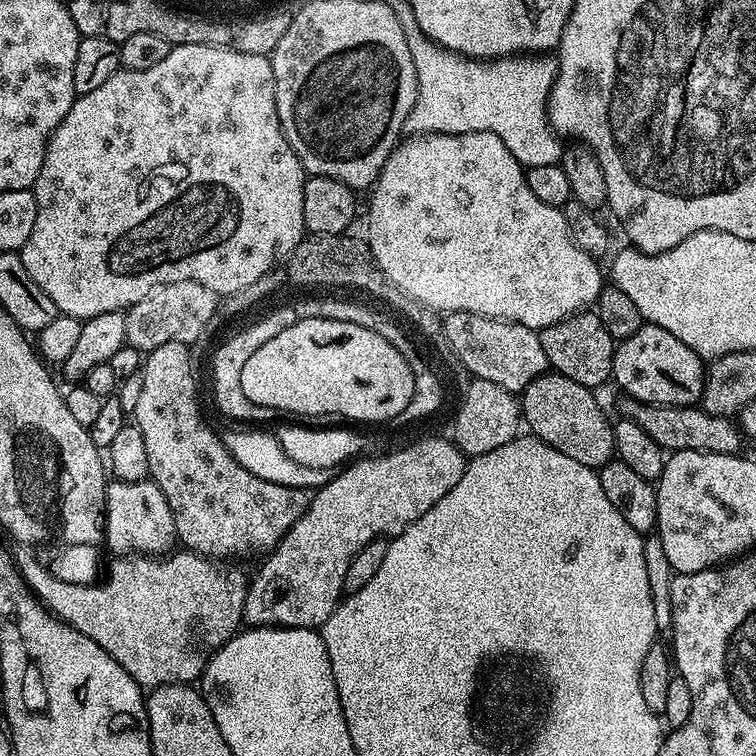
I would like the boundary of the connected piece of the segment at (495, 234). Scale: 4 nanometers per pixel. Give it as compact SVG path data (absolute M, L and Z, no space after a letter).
M425 132L423 136L408 136L407 138L401 139L393 152L386 158L386 162L380 171L380 177L376 179L376 183L371 189L370 195L372 195L372 201L368 204L368 235L366 235L366 241L369 250L372 252L372 259L375 261L377 268L379 268L381 272L384 272L385 278L398 290L404 291L410 298L416 299L418 303L425 304L426 307L432 308L433 311L439 314L475 312L478 316L489 316L492 320L507 320L513 324L521 324L527 328L539 330L551 324L557 324L559 320L564 320L568 316L574 316L578 312L591 309L593 305L595 305L596 300L600 297L601 288L605 287L605 277L604 280L600 277L600 268L596 265L599 264L597 257L586 254L586 250L582 250L572 241L572 235L568 229L568 223L566 222L563 211L554 206L546 206L546 202L541 202L540 199L534 195L534 190L530 190L530 186L528 185L528 177L524 165L516 161L514 154L510 154L510 150L506 150L506 142L502 142L502 138L498 138L498 134L494 134L493 132L467 132L466 134L454 134L453 136L450 134L438 134L437 132Z

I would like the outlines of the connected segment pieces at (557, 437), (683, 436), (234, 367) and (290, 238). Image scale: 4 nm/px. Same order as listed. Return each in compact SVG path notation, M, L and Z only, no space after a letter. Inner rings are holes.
M545 374L530 382L522 393L522 420L527 431L536 439L562 450L569 458L599 470L616 455L612 433L613 421L608 420L602 405L596 401L597 393L570 378L559 374Z
M631 398L621 399L619 415L626 420L638 422L638 426L642 426L642 430L646 430L646 434L650 434L650 438L654 438L654 442L658 442L658 446L667 450L669 453L685 452L686 450L694 450L695 452L705 452L706 454L726 454L727 456L737 455L741 451L740 440L742 441L742 433L735 423L729 417L715 416L704 411L700 406L673 406L670 404L641 404L639 400Z
M276 308L273 312L265 314L261 320L256 320L253 324L245 326L241 332L233 334L229 340L224 340L216 348L216 353L212 356L212 392L216 395L216 404L220 407L220 412L224 416L229 416L232 420L244 420L240 422L256 422L252 420L268 420L274 416L273 409L266 406L258 406L242 394L242 366L246 366L246 361L258 350L258 346L270 342L270 338L275 338L286 330L290 323L290 315L284 308Z
M177 44L169 47L166 58L162 58L162 62L158 62L155 66L150 66L150 70L130 70L129 68L125 68L114 74L110 74L110 78L106 78L106 82L102 82L102 86L98 86L98 90L90 90L90 94L77 96L75 102L70 106L66 118L62 118L60 125L52 131L52 135L48 137L48 145L44 147L42 170L38 174L34 185L36 194L34 230L30 230L30 238L19 250L20 261L26 270L26 274L30 274L30 278L34 278L34 282L38 282L38 286L42 286L42 290L50 298L50 302L54 302L57 313L65 316L73 316L82 322L94 318L98 314L127 310L131 308L134 302L138 302L138 298L146 298L146 294L150 294L150 290L154 290L154 286L162 286L166 282L198 282L203 288L208 288L217 294L239 290L257 281L258 278L262 278L263 275L271 273L276 268L274 267L276 259L281 255L280 260L285 254L292 252L306 236L304 211L302 210L302 194L304 193L305 179L306 173L302 162L298 158L298 154L294 154L290 142L284 137L284 131L278 118L276 83L274 82L274 70L272 69L271 59L268 56L246 54L245 52L239 52L233 48L223 48L222 46Z

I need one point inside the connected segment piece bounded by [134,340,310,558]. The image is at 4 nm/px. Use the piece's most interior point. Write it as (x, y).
(220, 509)

